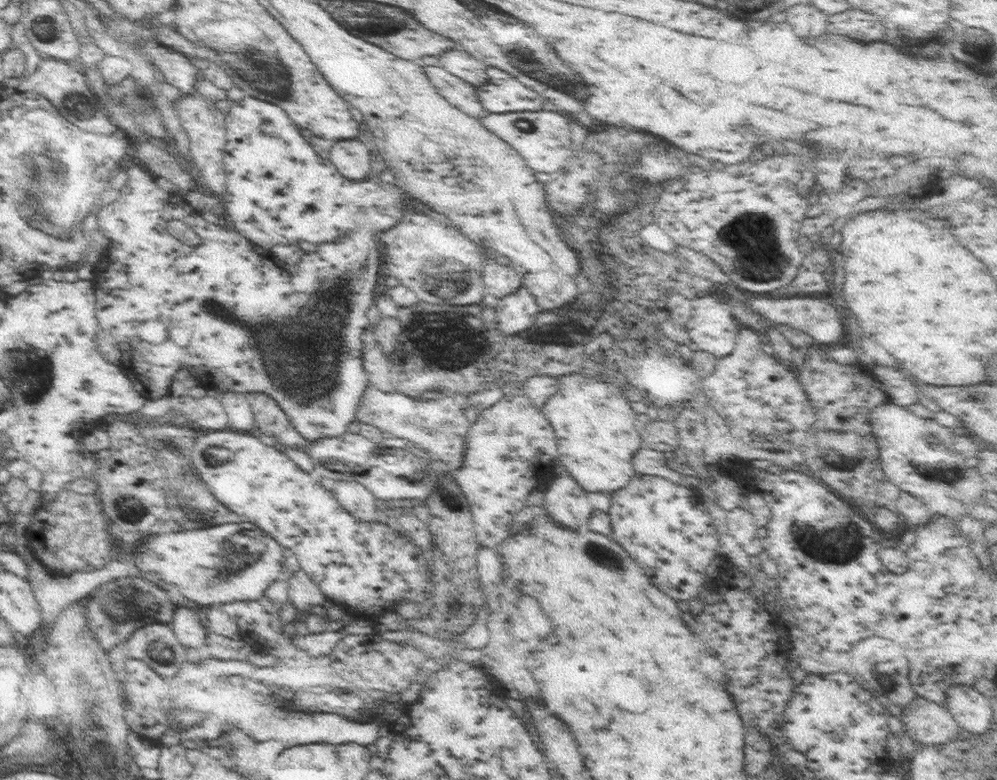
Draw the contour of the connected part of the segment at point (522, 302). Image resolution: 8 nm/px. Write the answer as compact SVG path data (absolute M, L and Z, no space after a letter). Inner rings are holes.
M524 286L514 292L492 300L500 334L510 338L514 334L526 332L535 324L541 308L536 303L534 295Z

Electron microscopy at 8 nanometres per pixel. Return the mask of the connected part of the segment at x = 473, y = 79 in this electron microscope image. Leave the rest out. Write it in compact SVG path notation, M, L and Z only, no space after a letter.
M466 52L442 54L437 61L454 76L474 86L483 84L486 80L486 71L482 68L484 64Z

